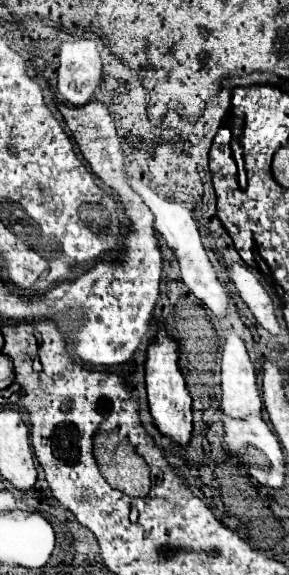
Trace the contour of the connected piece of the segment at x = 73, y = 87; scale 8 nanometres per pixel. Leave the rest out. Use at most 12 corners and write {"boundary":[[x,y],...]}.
{"boundary":[[94,40],[64,42],[58,94],[84,106],[102,82]]}

